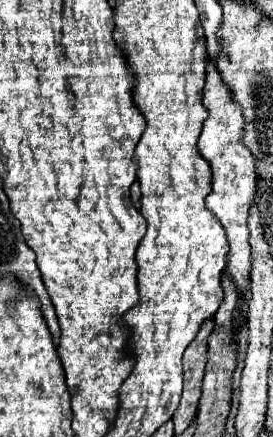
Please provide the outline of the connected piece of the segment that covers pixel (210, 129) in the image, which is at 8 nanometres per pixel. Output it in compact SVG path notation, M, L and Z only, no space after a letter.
M207 65L207 85L203 89L203 103L209 109L209 117L203 123L203 131L199 137L199 153L209 161L213 171L213 189L207 195L207 209L221 221L227 239L229 239L229 253L227 253L227 265L223 275L229 277L237 291L239 301L233 313L233 333L239 333L245 317L241 313L241 307L245 303L245 289L249 285L249 273L251 273L251 255L249 255L249 229L247 229L247 217L251 203L255 199L257 191L257 173L255 173L255 157L251 151L241 143L243 133L243 117L239 105L233 103L229 89L221 81L221 75Z

